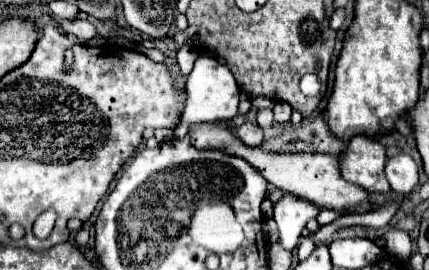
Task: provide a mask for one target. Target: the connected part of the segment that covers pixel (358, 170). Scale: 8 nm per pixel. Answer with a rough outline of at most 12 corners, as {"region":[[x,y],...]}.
{"region":[[366,135],[338,155],[346,181],[368,193],[390,193],[386,149]]}

